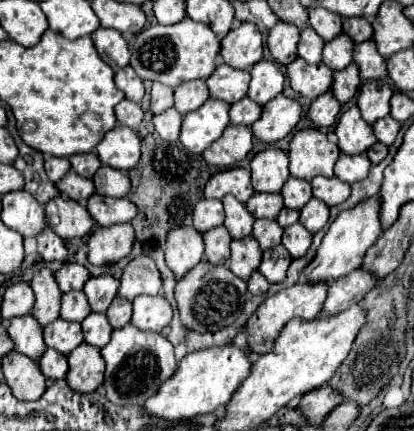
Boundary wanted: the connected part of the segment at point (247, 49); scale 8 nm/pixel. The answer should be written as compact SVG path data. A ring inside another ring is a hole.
M242 22L240 28L230 30L222 40L220 54L232 68L248 70L254 66L262 58L262 34L256 24Z

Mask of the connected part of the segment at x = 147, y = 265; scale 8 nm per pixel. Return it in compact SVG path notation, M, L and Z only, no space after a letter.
M136 256L134 260L126 264L122 278L120 278L118 296L126 300L134 300L140 294L156 296L160 294L160 290L162 290L162 280L152 258Z

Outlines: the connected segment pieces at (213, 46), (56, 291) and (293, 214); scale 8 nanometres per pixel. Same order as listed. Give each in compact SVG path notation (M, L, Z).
M186 16L178 24L172 24L172 26L152 24L150 28L144 28L140 34L136 34L132 44L130 66L142 80L162 82L176 88L182 82L210 76L216 68L214 60L218 50L220 50L220 40L216 38L216 34L208 26L194 22Z
M44 268L40 272L34 274L34 278L30 280L30 286L34 290L36 302L32 308L32 316L42 324L48 326L50 322L54 322L60 316L60 288L54 280L54 274Z
M282 208L282 212L278 214L278 224L282 226L282 228L286 228L286 226L290 226L290 224L294 224L294 222L298 222L298 216L300 216L300 212L298 210L290 210L290 208Z

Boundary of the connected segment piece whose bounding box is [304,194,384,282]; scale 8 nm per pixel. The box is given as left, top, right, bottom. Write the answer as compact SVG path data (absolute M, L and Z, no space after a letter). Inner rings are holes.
M380 194L364 198L362 202L358 202L356 206L342 210L334 222L330 224L328 232L322 238L322 244L314 256L314 260L304 268L304 276L310 282L330 282L330 280L338 280L340 276L346 276L348 272L352 272L354 268L358 268L364 260L366 250L376 244L376 240L382 236L384 228L380 222Z

